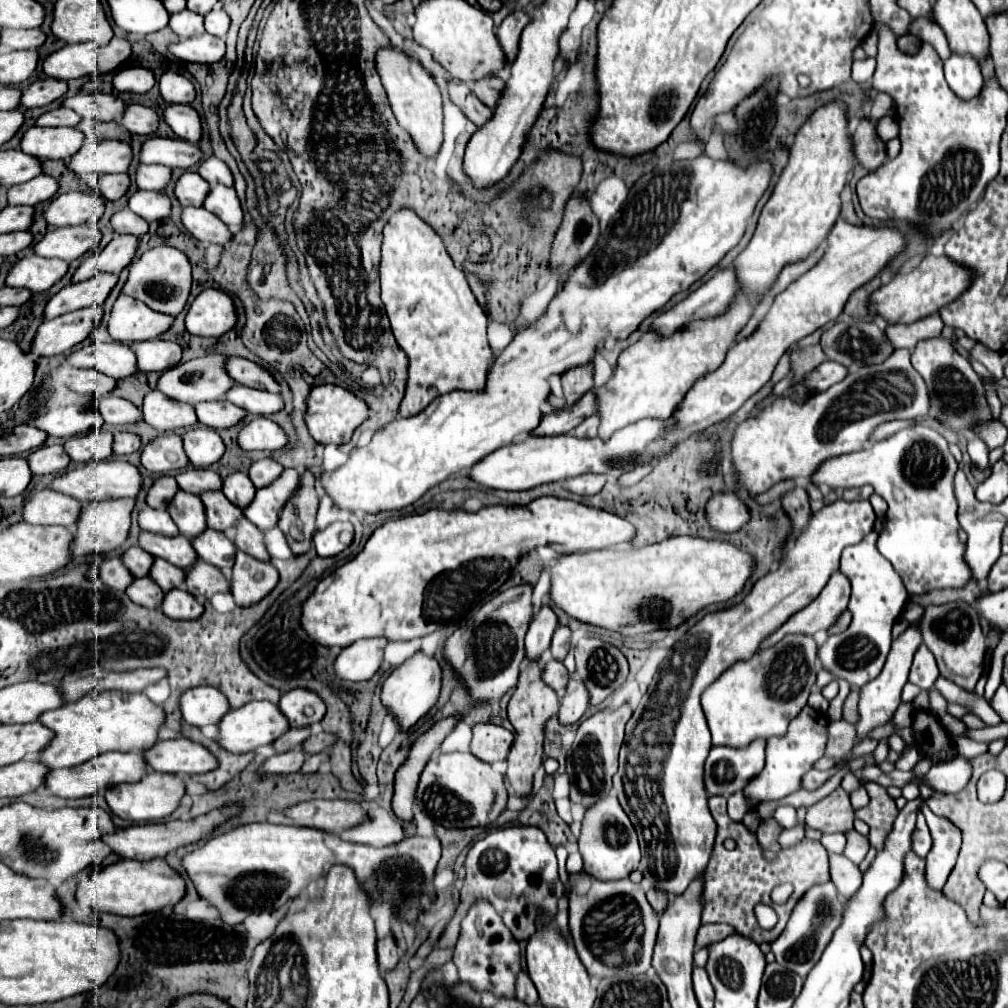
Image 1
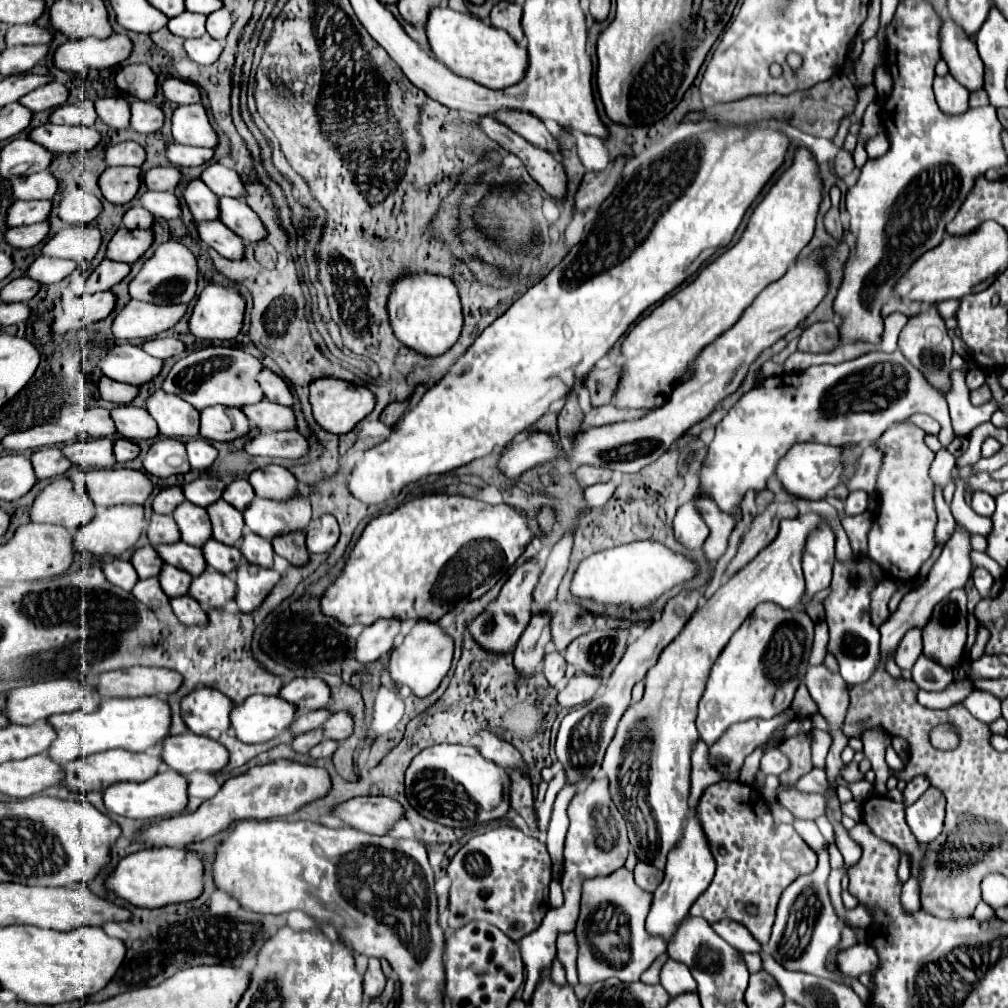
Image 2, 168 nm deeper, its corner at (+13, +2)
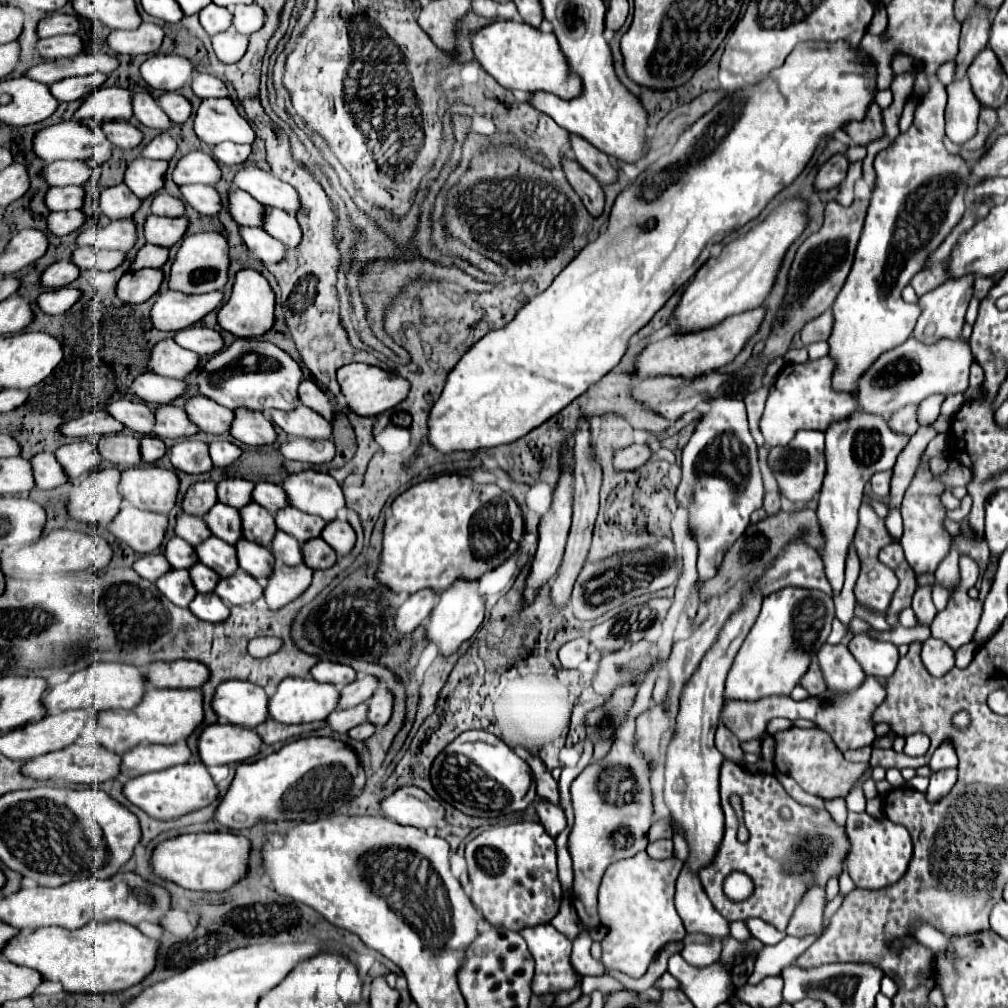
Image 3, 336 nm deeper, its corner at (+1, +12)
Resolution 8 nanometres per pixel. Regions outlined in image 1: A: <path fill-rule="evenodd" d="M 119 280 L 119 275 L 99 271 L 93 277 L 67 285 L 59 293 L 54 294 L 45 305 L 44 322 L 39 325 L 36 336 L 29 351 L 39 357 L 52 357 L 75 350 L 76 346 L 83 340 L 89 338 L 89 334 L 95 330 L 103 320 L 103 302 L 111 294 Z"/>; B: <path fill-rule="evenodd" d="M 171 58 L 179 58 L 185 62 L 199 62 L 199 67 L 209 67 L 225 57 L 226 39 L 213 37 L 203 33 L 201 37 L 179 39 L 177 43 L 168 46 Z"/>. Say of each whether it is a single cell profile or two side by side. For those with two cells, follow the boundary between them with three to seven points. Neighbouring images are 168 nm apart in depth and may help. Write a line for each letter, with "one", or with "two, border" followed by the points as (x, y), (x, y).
A: two, border (101, 305), (92, 304), (80, 307), (45, 320)
B: one

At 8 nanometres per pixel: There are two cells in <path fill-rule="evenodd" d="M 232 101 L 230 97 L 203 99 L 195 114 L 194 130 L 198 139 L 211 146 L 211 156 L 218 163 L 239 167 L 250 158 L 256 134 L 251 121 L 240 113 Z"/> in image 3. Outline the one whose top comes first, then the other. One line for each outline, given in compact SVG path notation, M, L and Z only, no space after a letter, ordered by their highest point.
M230 97L207 98L197 109L195 134L211 148L224 142L251 145L256 140L253 124L232 101Z
M224 142L214 146L210 153L218 163L239 167L250 158L250 155L252 154L252 146Z

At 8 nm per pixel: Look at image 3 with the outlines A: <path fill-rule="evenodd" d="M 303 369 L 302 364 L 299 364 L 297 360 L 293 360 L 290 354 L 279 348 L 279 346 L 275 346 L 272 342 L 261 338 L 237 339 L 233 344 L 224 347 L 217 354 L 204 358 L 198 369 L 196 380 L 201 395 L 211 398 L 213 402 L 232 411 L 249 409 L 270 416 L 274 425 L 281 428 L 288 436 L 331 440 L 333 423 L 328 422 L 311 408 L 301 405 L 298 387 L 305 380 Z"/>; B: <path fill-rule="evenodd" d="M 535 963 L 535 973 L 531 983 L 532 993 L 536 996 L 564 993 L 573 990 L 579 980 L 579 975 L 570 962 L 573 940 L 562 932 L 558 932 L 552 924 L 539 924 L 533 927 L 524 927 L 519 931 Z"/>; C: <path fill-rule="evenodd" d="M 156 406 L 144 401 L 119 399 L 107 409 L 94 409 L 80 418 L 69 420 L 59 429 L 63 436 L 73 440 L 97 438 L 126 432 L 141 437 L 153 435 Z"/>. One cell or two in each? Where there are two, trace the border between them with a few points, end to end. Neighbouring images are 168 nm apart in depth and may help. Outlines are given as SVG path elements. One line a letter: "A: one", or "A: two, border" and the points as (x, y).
A: two, border (300, 405), (291, 410), (273, 409), (269, 413), (270, 415)
B: one
C: two, border (107, 409), (117, 420), (127, 429)

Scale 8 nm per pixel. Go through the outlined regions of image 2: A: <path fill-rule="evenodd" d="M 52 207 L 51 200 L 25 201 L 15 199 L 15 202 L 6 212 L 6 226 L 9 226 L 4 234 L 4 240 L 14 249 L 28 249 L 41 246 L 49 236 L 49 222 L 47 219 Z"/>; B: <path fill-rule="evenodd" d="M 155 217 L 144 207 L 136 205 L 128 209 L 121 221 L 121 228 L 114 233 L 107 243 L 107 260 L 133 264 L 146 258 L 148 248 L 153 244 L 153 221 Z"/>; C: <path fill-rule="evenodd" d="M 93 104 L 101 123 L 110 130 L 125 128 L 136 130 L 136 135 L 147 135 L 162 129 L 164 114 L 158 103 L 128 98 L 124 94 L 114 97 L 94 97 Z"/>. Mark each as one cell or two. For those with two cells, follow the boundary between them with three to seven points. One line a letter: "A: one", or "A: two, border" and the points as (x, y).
A: two, border (46, 221), (27, 224), (8, 227)
B: two, border (121, 227), (136, 228), (150, 229)
C: two, border (130, 98), (128, 101), (130, 113), (129, 129)

